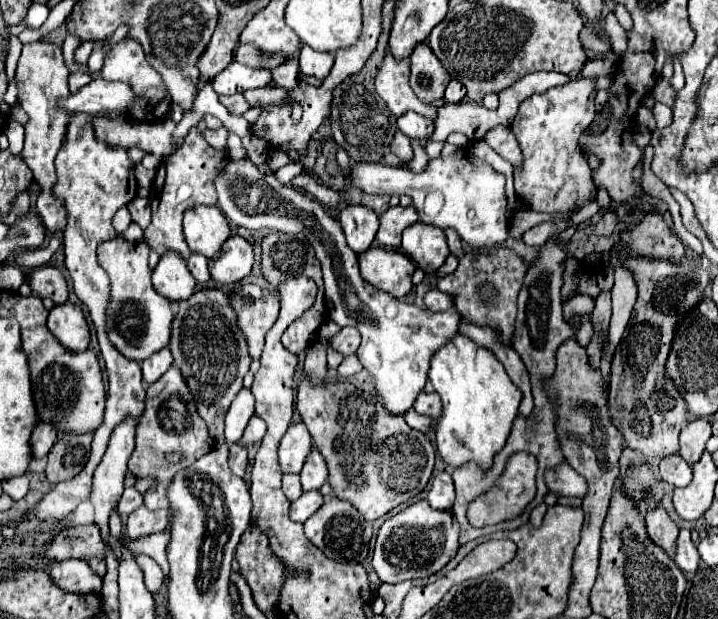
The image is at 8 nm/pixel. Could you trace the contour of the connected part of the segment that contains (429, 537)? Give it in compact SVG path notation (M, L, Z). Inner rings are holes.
M417 501L397 515L385 519L379 529L373 551L373 569L383 583L401 583L405 579L421 579L441 571L459 549L459 525L451 511L435 511L429 501Z

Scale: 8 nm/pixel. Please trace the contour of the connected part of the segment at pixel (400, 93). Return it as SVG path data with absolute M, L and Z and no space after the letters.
M389 49L375 77L375 89L395 117L401 117L405 111L415 111L435 119L437 107L421 103L409 85L409 59L397 61Z

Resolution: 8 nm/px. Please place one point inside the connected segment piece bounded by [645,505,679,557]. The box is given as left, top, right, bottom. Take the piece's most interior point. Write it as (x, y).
(660, 526)

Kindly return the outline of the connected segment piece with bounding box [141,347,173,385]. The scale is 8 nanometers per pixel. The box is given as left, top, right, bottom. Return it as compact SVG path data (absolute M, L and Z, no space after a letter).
M167 347L161 349L159 353L155 353L153 357L145 359L145 361L141 363L143 383L145 383L145 385L153 385L153 383L171 367L171 361L173 361L173 357L171 357L171 351L169 351Z

